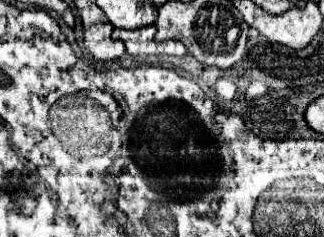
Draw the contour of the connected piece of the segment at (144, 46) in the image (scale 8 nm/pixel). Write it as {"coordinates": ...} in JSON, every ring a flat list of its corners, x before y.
{"coordinates":[[143,26,141,30,119,30,115,28,111,34,115,40,121,40,129,54,133,56,147,56,157,54,157,42,155,38,155,26]]}

